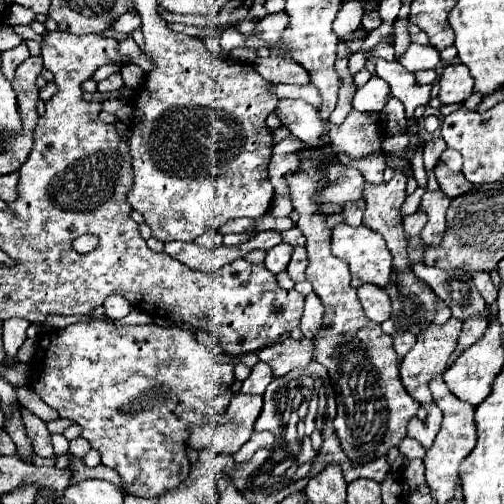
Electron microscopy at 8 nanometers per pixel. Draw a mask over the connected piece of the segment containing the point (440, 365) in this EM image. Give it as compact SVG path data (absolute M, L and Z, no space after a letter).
M450 319L448 323L444 325L428 325L426 329L422 329L418 335L416 335L416 343L414 347L406 353L406 357L402 359L400 363L400 379L406 387L406 391L420 403L420 405L430 405L432 403L432 395L430 395L430 389L428 389L428 383L434 375L442 373L446 369L446 363L448 363L448 357L452 355L452 351L456 349L456 339L458 339L458 333L462 329L462 321L460 319Z

